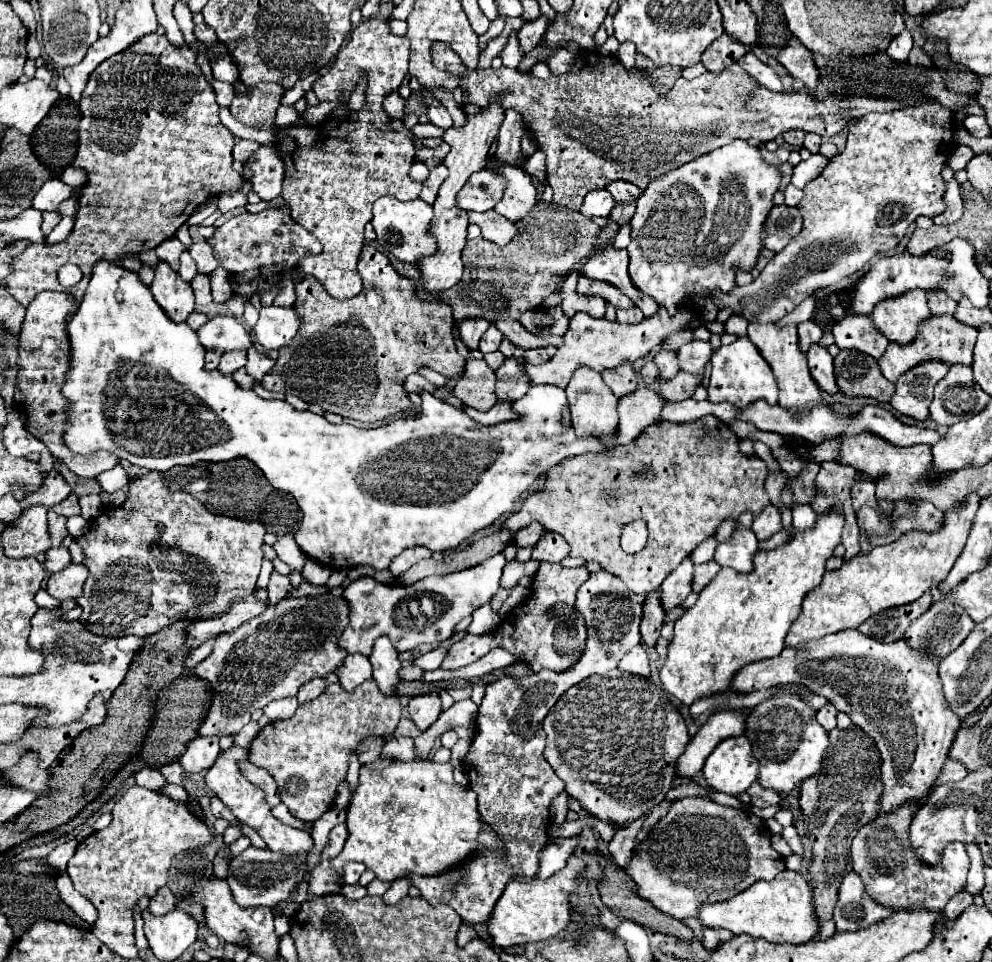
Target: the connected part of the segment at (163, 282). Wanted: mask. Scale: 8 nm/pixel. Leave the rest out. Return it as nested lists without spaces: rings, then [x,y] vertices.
[[[160,261],[154,271],[156,277],[150,285],[154,299],[172,321],[186,321],[186,317],[194,311],[194,293],[190,283],[182,281],[182,277],[164,261]]]

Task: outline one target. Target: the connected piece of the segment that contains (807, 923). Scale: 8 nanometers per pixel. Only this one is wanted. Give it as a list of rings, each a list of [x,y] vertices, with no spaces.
[[[784,869],[772,881],[758,881],[736,897],[720,903],[702,903],[698,907],[698,921],[704,927],[722,927],[734,935],[762,937],[770,943],[806,943],[818,931],[818,923],[812,907],[810,883],[796,871]]]

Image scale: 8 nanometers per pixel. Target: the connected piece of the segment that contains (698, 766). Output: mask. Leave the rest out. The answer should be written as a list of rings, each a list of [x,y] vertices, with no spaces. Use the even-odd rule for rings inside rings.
[[[738,709],[738,711],[718,711],[708,717],[706,723],[700,725],[698,733],[688,741],[686,751],[676,759],[674,769],[678,777],[694,777],[702,771],[708,755],[714,751],[714,747],[728,739],[746,735],[746,719],[750,715],[750,709]]]

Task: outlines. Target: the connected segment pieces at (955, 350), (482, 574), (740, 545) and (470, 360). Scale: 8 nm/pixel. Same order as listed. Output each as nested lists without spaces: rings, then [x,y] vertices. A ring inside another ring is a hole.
[[[930,315],[928,319],[924,319],[920,325],[918,325],[918,335],[914,341],[906,343],[906,345],[898,345],[898,343],[890,343],[884,351],[884,355],[878,359],[878,365],[880,365],[880,371],[882,375],[896,383],[898,377],[902,373],[906,373],[910,367],[926,361],[926,359],[942,359],[950,365],[954,363],[966,363],[970,365],[970,359],[972,359],[972,349],[974,349],[974,343],[976,343],[976,327],[970,327],[970,325],[964,325],[960,323],[956,317],[952,315]]]
[[[498,553],[478,567],[454,575],[432,575],[410,587],[384,585],[372,577],[360,577],[344,589],[344,597],[350,601],[350,623],[342,633],[340,647],[348,653],[370,655],[374,639],[380,635],[388,635],[398,651],[416,649],[420,643],[442,643],[454,633],[454,625],[462,617],[472,615],[478,607],[492,601],[500,589],[504,565],[506,557]]]
[[[738,527],[734,533],[718,545],[714,561],[718,561],[722,567],[732,567],[740,573],[752,571],[752,555],[758,549],[758,539],[752,529]]]
[[[456,337],[455,343],[458,352],[466,358],[466,365],[462,379],[452,389],[452,395],[476,411],[492,409],[498,401],[494,395],[494,371],[486,365],[484,359],[474,359],[459,337]]]

